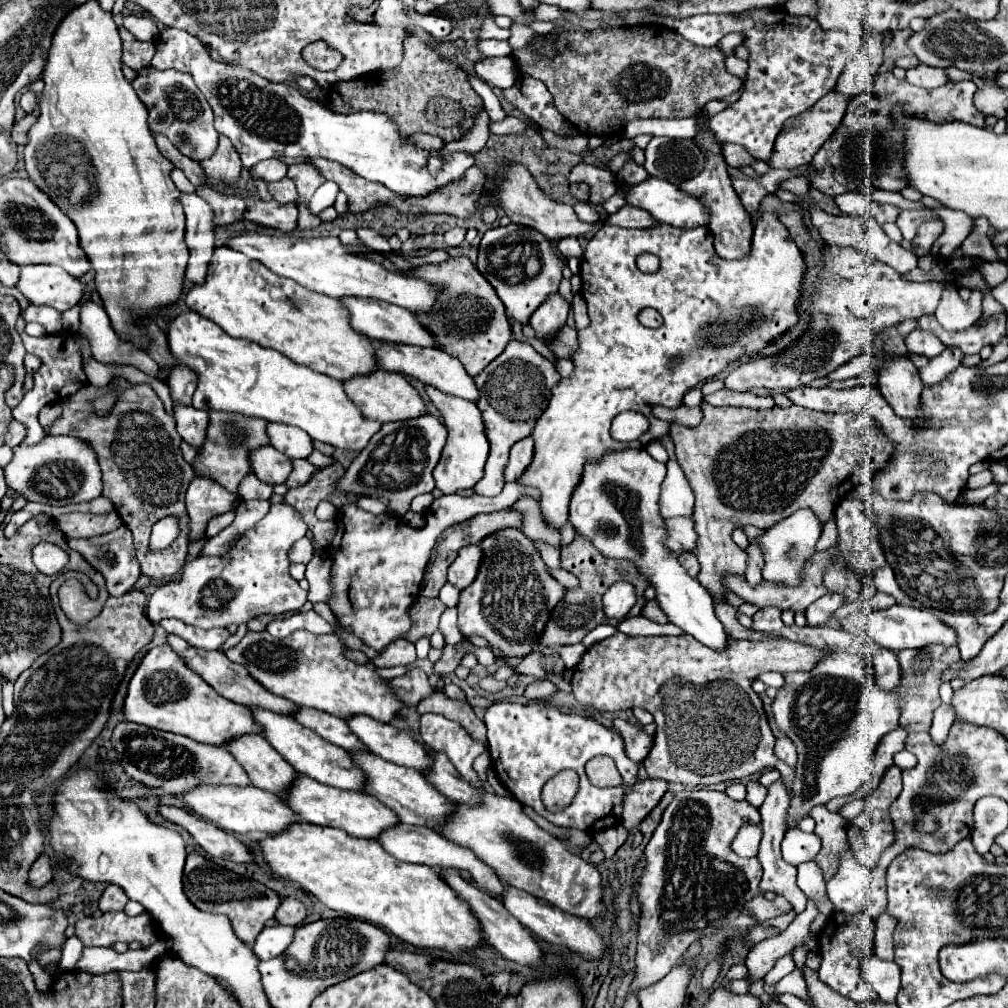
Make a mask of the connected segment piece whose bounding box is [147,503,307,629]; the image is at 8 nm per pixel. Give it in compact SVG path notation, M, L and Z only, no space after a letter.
M287 503L271 505L271 511L255 527L251 527L235 543L235 547L231 551L227 551L225 555L219 555L219 557L201 555L183 567L183 577L179 581L161 585L147 603L147 617L153 623L175 617L175 619L185 621L187 625L211 629L211 627L227 627L231 623L241 625L241 623L247 623L247 621L251 621L259 615L267 615L267 613L281 615L281 613L299 611L303 607L303 603L307 601L307 591L303 591L299 587L299 583L289 575L287 551L289 551L289 547L293 547L293 543L297 539L305 537L305 533L307 533L307 525L299 517L299 513L295 513L295 509L291 509L291 505L287 505Z

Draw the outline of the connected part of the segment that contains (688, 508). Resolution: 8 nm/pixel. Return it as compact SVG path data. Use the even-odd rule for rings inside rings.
M670 436L661 440L661 443L668 452L667 477L661 485L661 503L659 511L665 519L669 517L691 517L693 515L693 492L683 471L679 469L675 461L674 443ZM675 485L675 487L673 487Z

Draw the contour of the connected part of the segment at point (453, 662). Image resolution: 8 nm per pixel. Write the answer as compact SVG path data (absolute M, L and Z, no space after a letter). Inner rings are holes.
M445 645L441 659L435 663L435 673L447 675L447 673L455 671L459 667L459 661L463 655L465 655L465 651L459 651L455 645Z

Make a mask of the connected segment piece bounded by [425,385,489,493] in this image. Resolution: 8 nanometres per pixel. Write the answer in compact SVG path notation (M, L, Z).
M425 385L425 391L429 399L435 403L435 407L441 411L447 433L449 433L447 443L443 447L441 461L433 473L437 489L441 489L443 493L457 493L461 489L471 489L479 481L479 477L483 477L483 467L489 457L489 441L485 439L481 411L477 409L475 403L463 401L461 397L455 397L455 395L447 395L431 385Z

